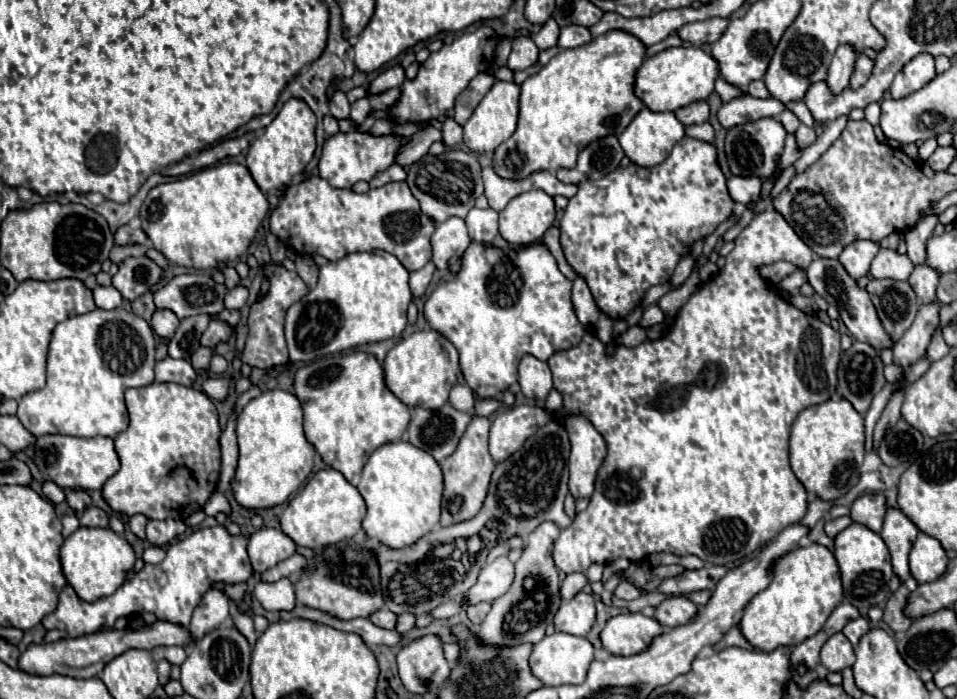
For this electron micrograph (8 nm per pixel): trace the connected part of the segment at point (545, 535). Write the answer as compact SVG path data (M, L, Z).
M543 522L527 536L521 558L515 562L515 580L511 588L491 604L491 610L479 626L477 638L483 644L517 646L523 642L539 642L545 636L545 628L553 622L557 608L561 606L561 572L553 564L553 544L559 536L559 528L553 522Z

